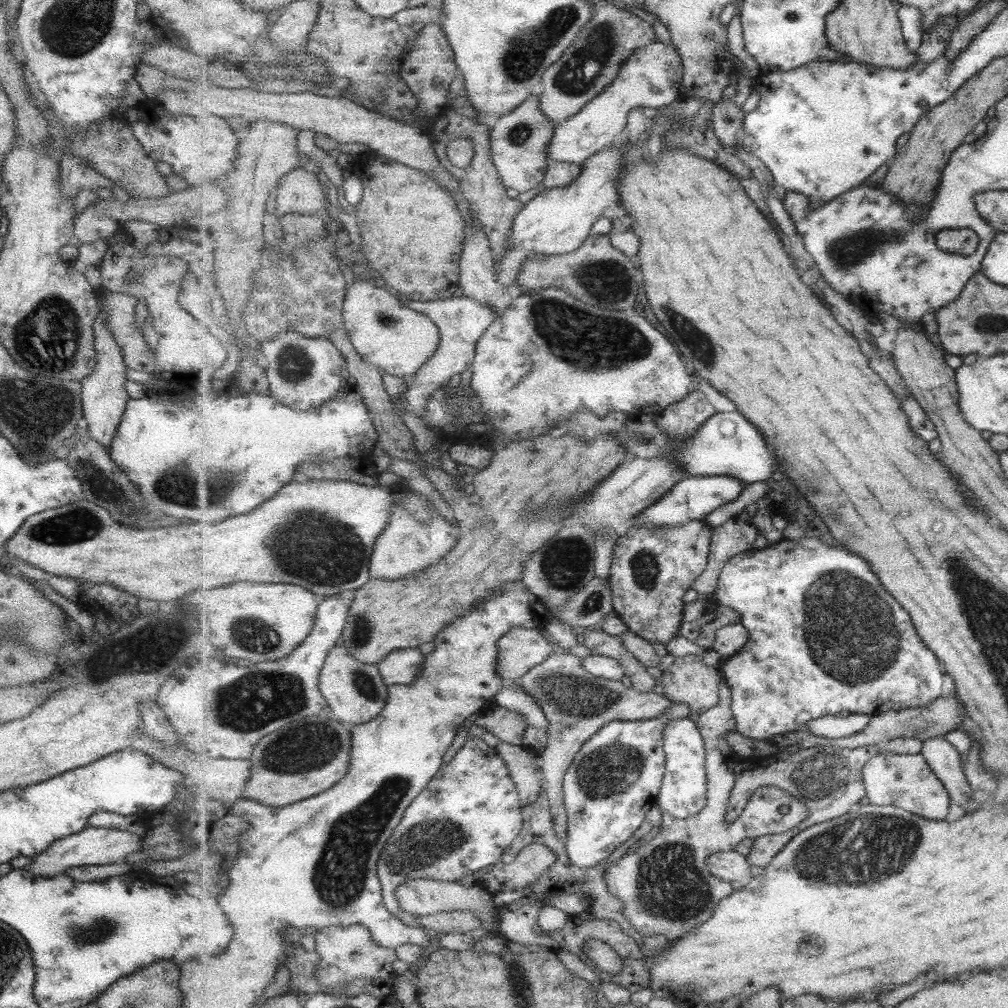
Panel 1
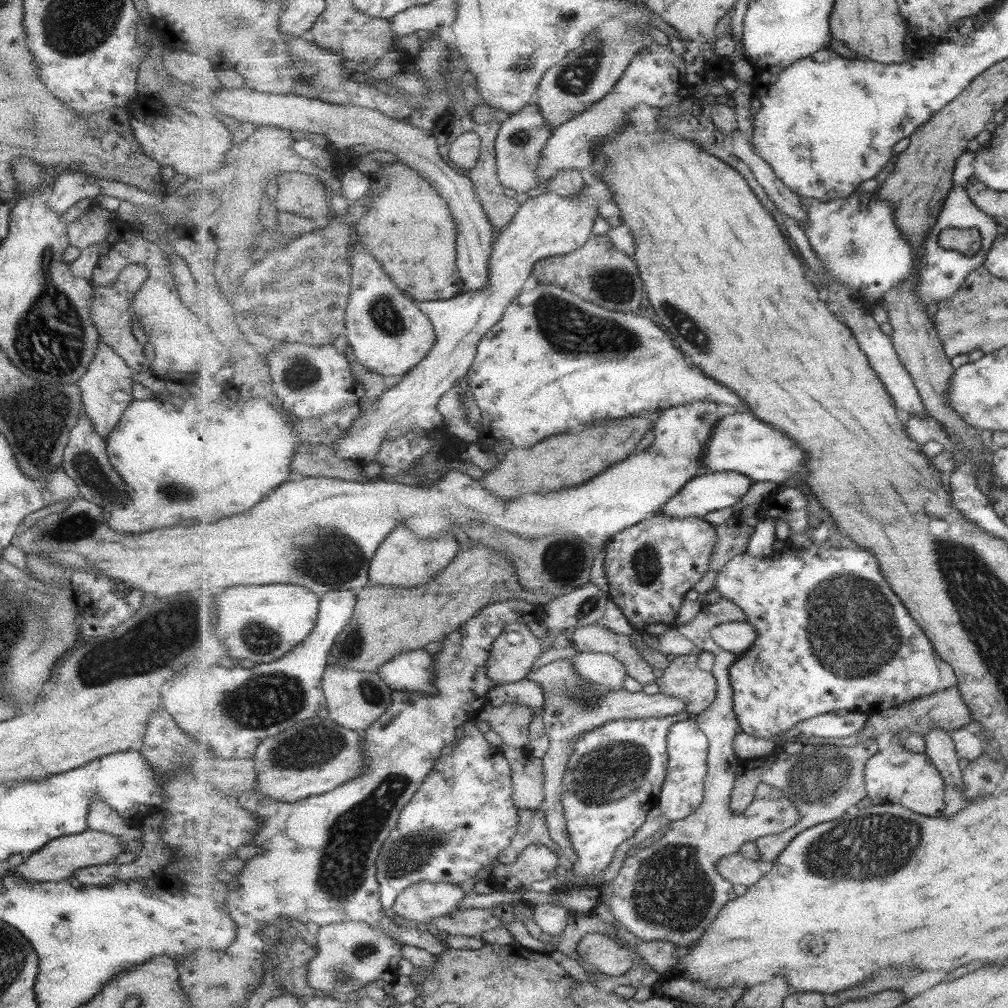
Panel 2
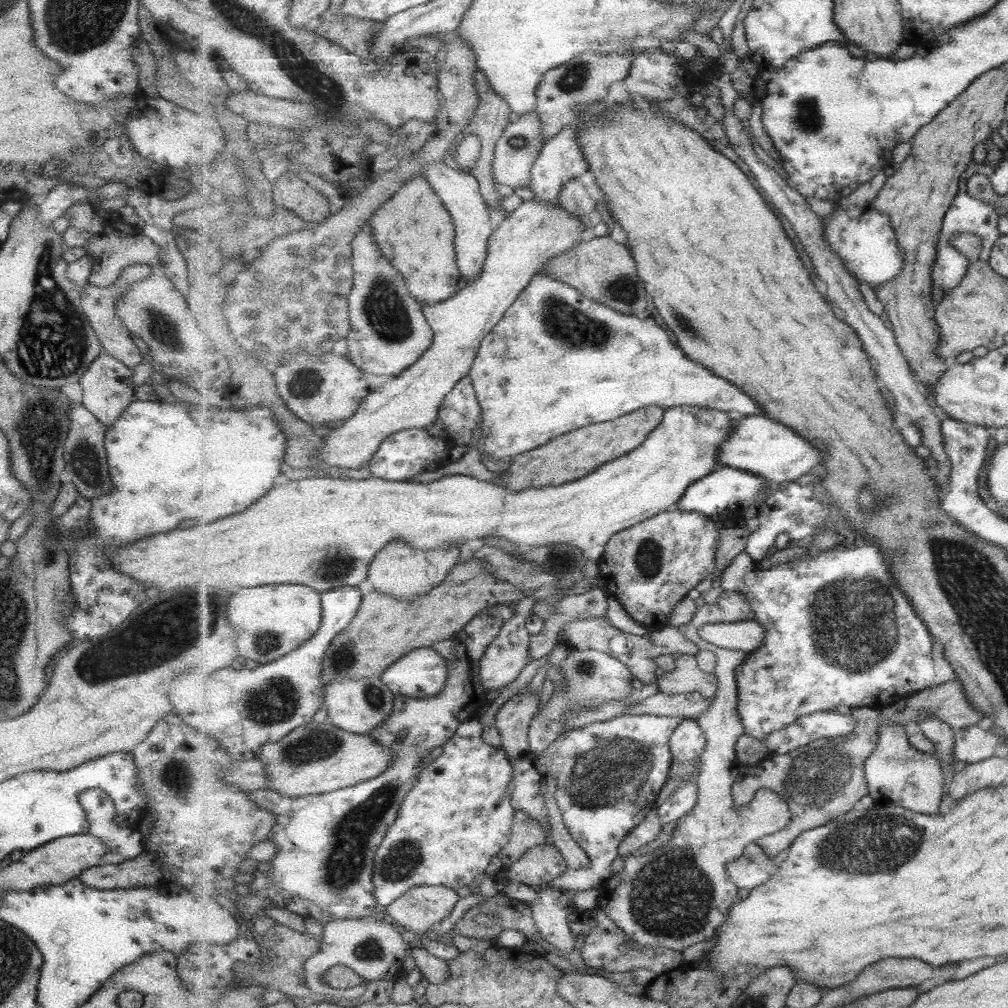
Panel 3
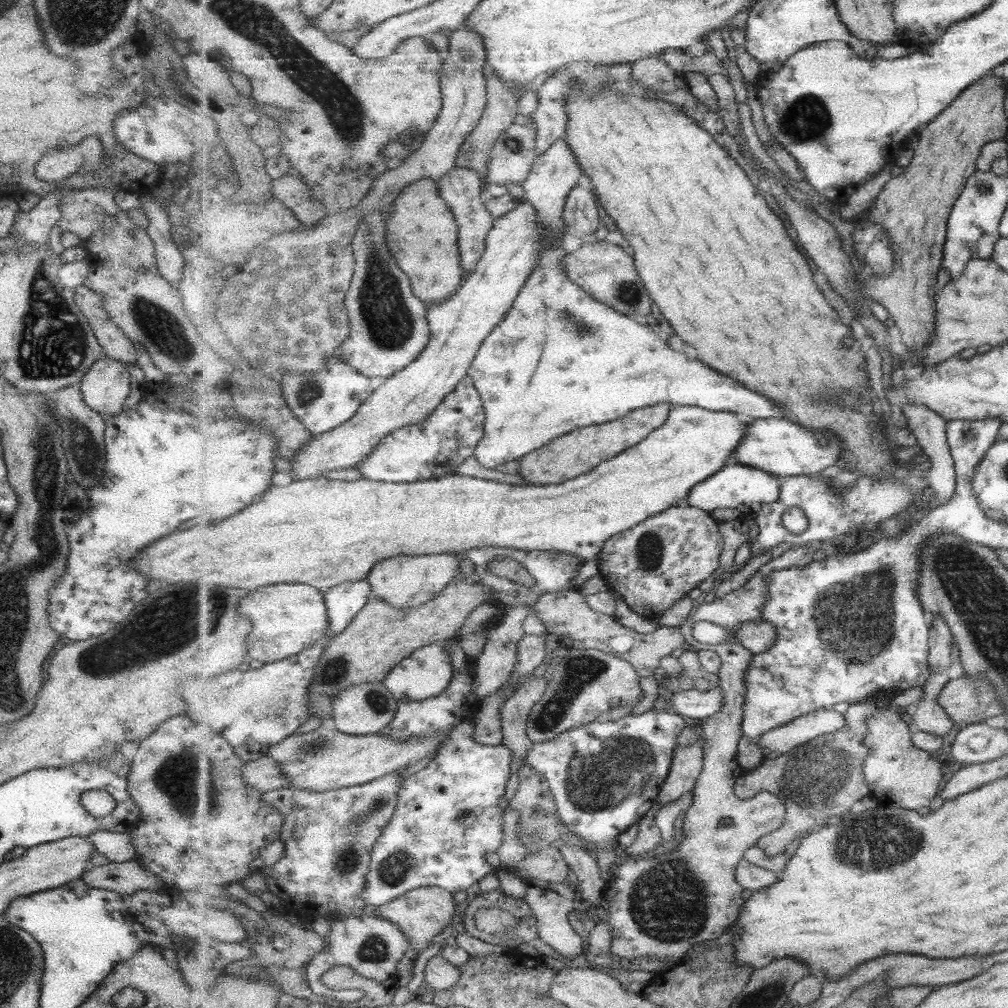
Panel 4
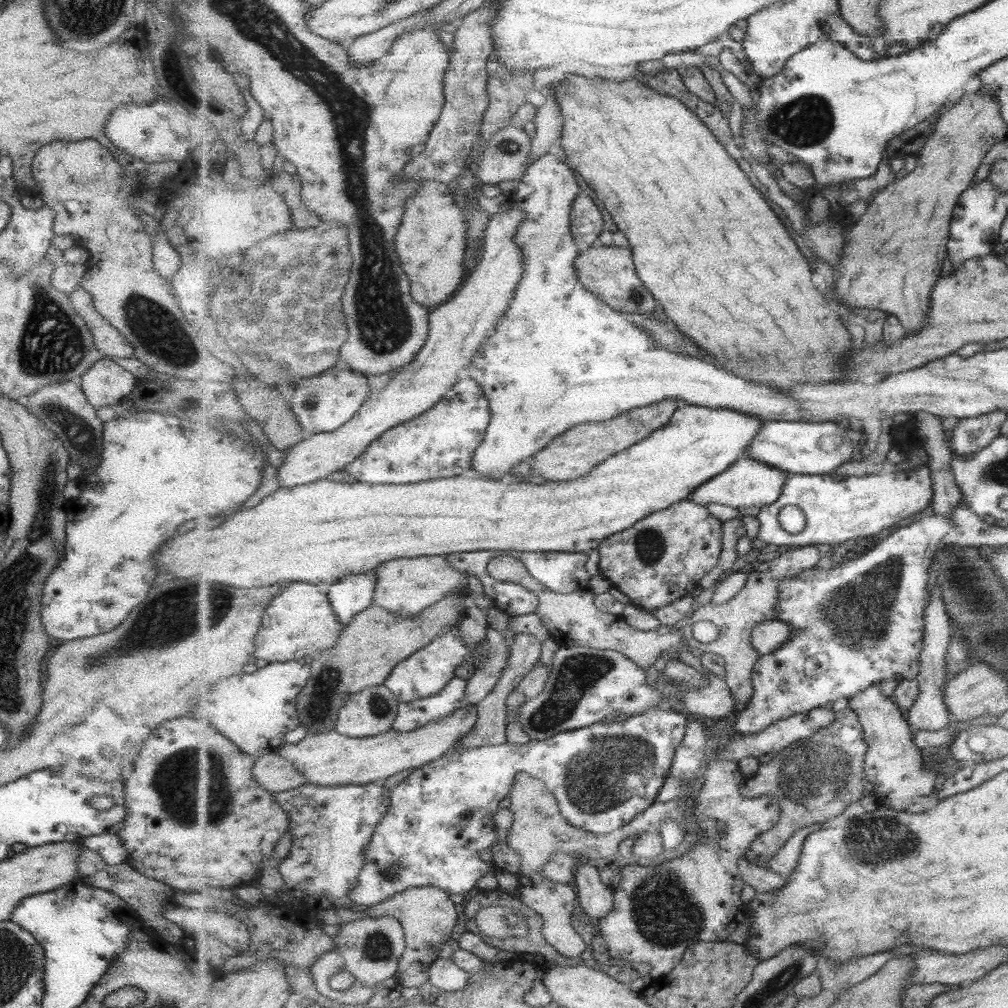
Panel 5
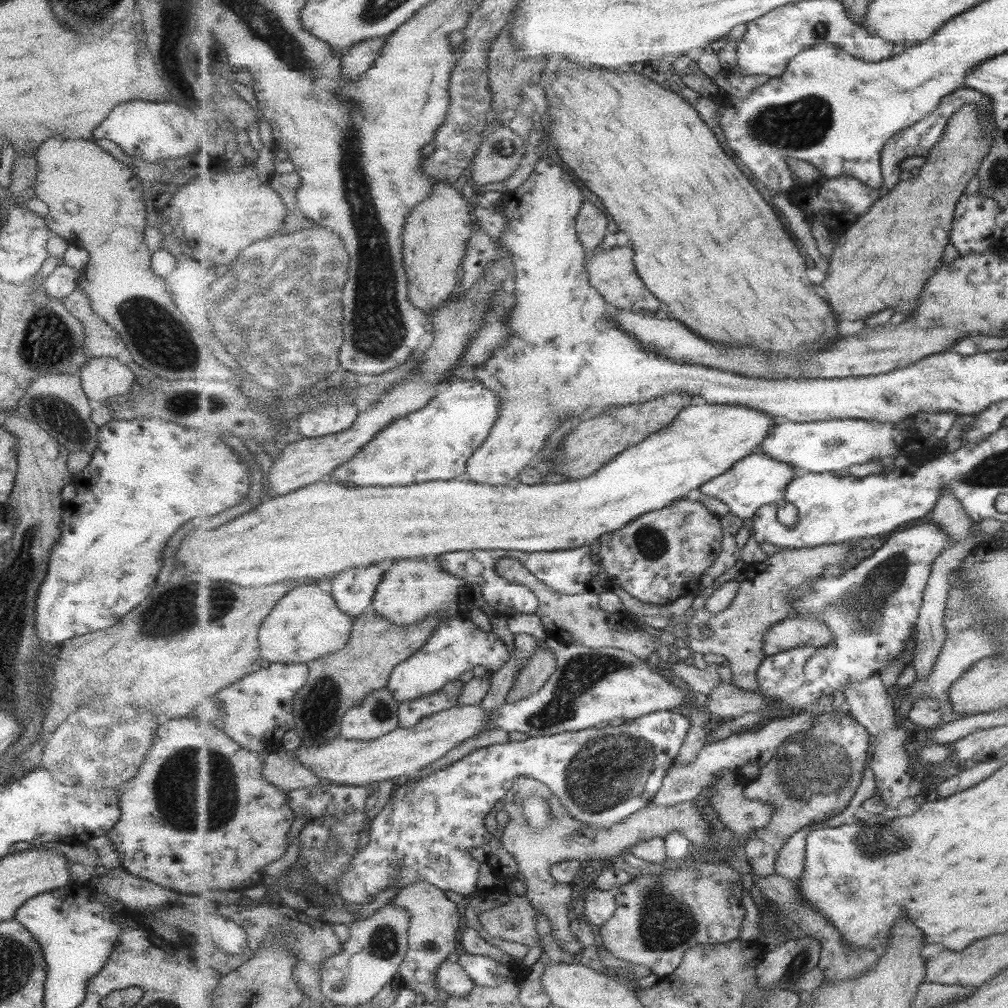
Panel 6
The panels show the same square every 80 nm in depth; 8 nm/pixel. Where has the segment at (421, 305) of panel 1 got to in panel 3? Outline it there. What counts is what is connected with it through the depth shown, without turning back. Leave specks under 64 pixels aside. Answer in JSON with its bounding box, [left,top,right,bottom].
[316,198,586,468]

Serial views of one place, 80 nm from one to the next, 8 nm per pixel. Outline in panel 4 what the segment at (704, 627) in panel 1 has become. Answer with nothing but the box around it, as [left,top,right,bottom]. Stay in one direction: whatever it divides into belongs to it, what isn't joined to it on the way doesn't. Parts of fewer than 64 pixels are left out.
[596,546,815,970]

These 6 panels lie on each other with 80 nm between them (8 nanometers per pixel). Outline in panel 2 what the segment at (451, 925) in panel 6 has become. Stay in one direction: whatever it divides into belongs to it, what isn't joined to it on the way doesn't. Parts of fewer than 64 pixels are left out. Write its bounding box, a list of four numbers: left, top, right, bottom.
[392,881,467,926]

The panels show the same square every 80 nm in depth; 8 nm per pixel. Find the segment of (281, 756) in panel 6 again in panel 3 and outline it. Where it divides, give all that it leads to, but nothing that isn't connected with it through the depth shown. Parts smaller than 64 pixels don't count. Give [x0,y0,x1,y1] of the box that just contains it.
[224,759,270,791]

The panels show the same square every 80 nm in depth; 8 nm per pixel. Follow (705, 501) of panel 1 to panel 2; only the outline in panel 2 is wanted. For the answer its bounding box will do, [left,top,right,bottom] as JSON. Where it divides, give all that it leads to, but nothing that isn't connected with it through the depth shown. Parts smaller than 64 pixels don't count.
[660,471,755,518]

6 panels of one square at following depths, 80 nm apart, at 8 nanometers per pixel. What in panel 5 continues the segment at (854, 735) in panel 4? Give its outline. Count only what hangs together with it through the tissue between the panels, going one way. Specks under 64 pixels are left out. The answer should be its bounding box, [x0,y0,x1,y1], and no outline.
[740,707,868,865]

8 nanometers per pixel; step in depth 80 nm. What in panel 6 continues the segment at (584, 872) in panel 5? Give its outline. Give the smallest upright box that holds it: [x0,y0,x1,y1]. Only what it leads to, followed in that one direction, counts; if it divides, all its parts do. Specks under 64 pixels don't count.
[583,880,616,931]

